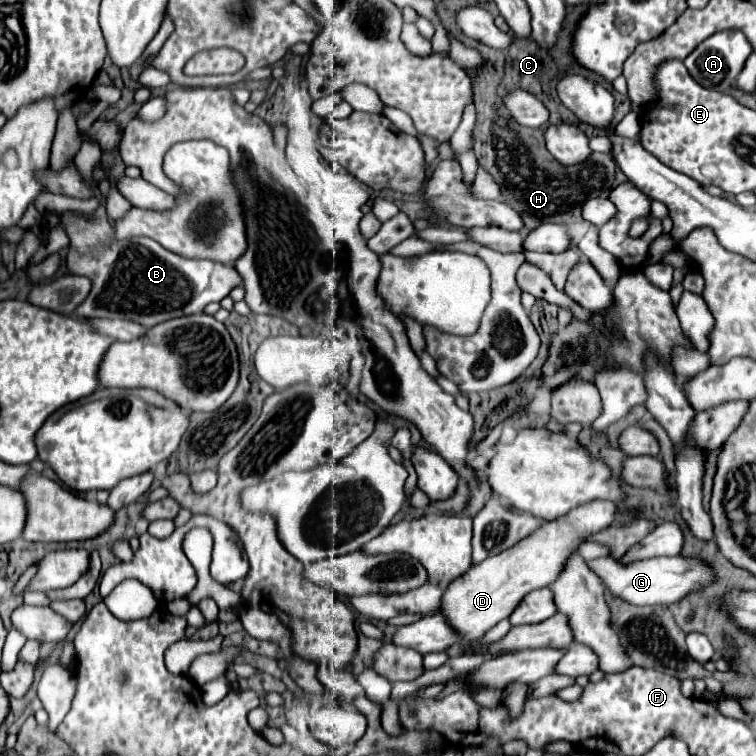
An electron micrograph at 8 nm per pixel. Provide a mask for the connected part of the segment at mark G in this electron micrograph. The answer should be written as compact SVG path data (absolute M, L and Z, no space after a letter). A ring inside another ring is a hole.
M611 556L595 558L587 562L589 568L601 578L605 588L611 592L611 596L617 596L633 606L657 606L657 604L673 604L687 596L689 592L709 586L713 576L711 570L697 560L673 556L673 558L649 558L649 560L637 560L623 564Z

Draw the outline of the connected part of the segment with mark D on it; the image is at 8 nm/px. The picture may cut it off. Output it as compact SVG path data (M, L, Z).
M595 500L591 504L583 504L561 520L543 524L537 532L523 538L513 548L479 564L473 564L463 576L447 586L441 598L441 614L445 616L447 624L457 632L459 640L467 644L481 640L497 622L511 616L527 592L545 588L555 582L567 556L585 540L585 536L591 536L609 526L613 522L613 516L613 502Z

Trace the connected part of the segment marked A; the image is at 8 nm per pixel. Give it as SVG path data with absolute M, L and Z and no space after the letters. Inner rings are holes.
M723 30L723 32L717 32L715 36L709 36L705 42L701 42L697 50L693 50L685 58L685 68L689 70L693 80L699 82L701 86L709 90L717 90L717 92L727 92L737 80L739 72L743 70L743 64L749 58L749 54L751 54L751 44L743 32Z

